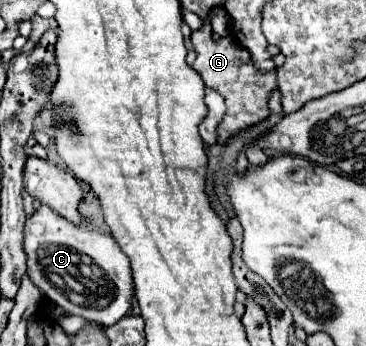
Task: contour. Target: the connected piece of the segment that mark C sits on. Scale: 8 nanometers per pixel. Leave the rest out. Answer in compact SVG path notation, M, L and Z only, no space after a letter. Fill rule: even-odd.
M41 204L25 222L27 274L43 298L61 306L67 314L83 316L101 326L119 322L131 308L133 278L129 258L109 234L75 226ZM95 262L95 264L93 264Z

